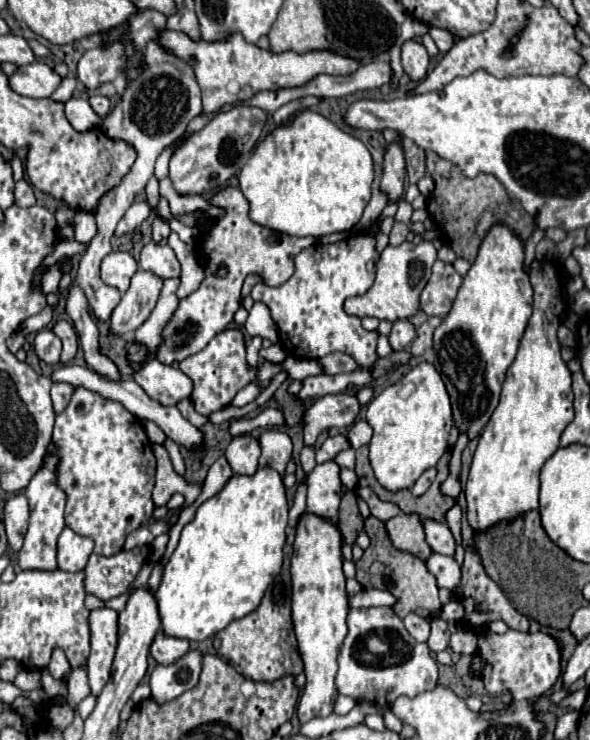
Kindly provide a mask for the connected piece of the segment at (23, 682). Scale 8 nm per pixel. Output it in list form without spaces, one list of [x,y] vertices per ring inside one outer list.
[[[20,670],[12,684],[20,690],[34,690],[40,684],[40,672],[38,670]]]

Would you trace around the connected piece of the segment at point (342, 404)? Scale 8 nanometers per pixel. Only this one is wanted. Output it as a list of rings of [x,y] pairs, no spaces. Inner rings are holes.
[[[352,392],[318,398],[304,414],[304,442],[314,446],[320,432],[328,428],[348,428],[360,414],[360,402]]]

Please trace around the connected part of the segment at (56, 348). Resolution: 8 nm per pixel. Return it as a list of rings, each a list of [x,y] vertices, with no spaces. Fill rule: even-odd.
[[[44,328],[36,334],[34,338],[34,350],[38,354],[40,360],[44,360],[46,364],[58,364],[60,362],[60,350],[62,350],[62,342],[56,338],[56,334],[52,334],[50,328]]]

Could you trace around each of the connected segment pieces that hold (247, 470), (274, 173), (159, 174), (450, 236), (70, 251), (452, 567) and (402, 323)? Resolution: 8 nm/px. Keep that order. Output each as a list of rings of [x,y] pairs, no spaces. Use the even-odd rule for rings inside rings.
[[[250,434],[236,436],[226,448],[226,460],[236,474],[252,476],[258,470],[258,458],[260,458],[260,444]]]
[[[304,110],[292,122],[278,126],[254,150],[238,174],[240,190],[250,202],[250,218],[270,230],[292,236],[324,236],[350,232],[370,200],[374,184],[374,162],[368,148],[354,136],[336,128],[324,116]]]
[[[168,146],[168,148],[158,156],[158,160],[156,160],[156,178],[158,178],[158,180],[162,180],[162,178],[168,176],[168,160],[170,160],[170,156],[172,156],[172,146]]]
[[[426,152],[426,168],[436,182],[430,212],[440,230],[444,232],[444,238],[448,240],[446,244],[456,252],[456,256],[466,258],[472,264],[478,256],[478,248],[484,236],[494,224],[508,226],[512,234],[518,236],[522,242],[526,242],[528,236],[534,232],[536,228],[534,218],[526,210],[522,210],[518,200],[512,200],[506,194],[500,180],[494,178],[492,174],[478,174],[476,178],[468,180],[460,174],[460,170],[452,162],[442,160],[436,152]]]
[[[60,240],[58,246],[56,246],[56,250],[52,252],[52,258],[48,258],[48,266],[54,266],[56,260],[62,258],[62,256],[70,256],[72,258],[74,254],[82,254],[86,250],[86,246],[88,244],[82,244],[82,242],[76,242],[76,240],[72,240],[72,242]]]
[[[432,554],[426,560],[428,570],[436,576],[440,588],[454,590],[460,584],[460,566],[452,556],[442,556],[442,554]]]
[[[396,320],[390,332],[390,346],[398,352],[398,350],[406,350],[410,346],[410,342],[416,336],[416,328],[410,320]]]

